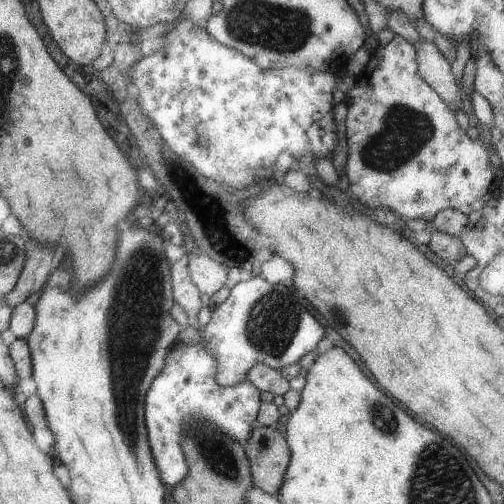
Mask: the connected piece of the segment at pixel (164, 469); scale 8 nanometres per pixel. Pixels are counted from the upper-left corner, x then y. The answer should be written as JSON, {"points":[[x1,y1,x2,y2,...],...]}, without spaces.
{"points":[[197,342,193,345,175,343,166,357,162,374,152,383,146,397,146,422,151,447,166,486,179,486,190,472,184,449,187,429,207,422,235,441,248,440,255,430,262,402,260,389,249,380,236,386,221,387,216,382,217,360]]}

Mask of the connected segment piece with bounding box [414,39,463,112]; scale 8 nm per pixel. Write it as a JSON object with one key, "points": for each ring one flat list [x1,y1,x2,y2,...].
{"points":[[423,39,423,42,414,45,418,50,419,74,439,91,439,96,451,106,453,112,462,110,463,102,459,94,461,90,455,80,451,62,441,54,435,42,426,42]]}

